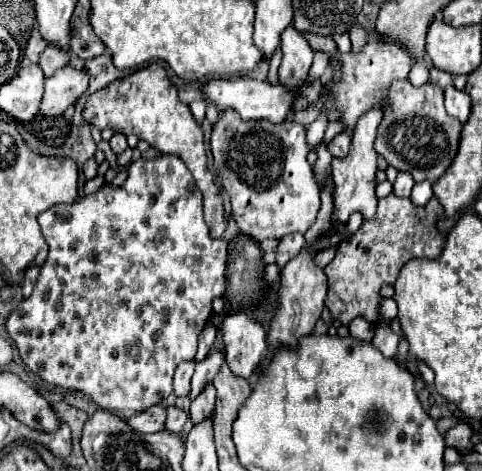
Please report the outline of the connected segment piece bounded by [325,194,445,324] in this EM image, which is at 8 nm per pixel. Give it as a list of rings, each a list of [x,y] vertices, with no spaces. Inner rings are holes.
[[[395,194],[381,198],[375,218],[365,220],[363,226],[351,236],[351,240],[343,240],[337,248],[333,262],[325,266],[325,274],[329,278],[325,306],[331,310],[331,316],[341,324],[349,324],[357,316],[365,316],[371,324],[377,324],[381,286],[385,282],[393,284],[397,280],[399,270],[409,260],[437,258],[441,254],[445,234],[435,228],[435,222],[441,214],[443,208],[435,196],[421,210],[413,206],[409,198],[397,198]]]

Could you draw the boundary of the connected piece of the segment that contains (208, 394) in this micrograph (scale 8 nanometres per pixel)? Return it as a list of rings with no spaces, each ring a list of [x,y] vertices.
[[[209,384],[193,402],[191,402],[191,422],[197,424],[209,416],[213,416],[215,410],[215,388],[213,384]]]

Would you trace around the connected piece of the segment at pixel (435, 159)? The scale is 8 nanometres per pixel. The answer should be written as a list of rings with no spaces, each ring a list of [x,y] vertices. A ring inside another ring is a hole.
[[[409,80],[391,82],[381,108],[383,120],[377,128],[375,152],[399,172],[409,172],[415,182],[439,180],[451,166],[453,154],[457,154],[463,128],[457,118],[445,112],[443,88],[433,82],[427,82],[425,86],[413,86]]]

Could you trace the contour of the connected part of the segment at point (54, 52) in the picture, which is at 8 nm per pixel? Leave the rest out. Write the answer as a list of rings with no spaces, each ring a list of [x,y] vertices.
[[[47,46],[47,48],[43,50],[41,58],[39,58],[39,66],[41,66],[45,78],[49,78],[55,70],[59,70],[59,68],[63,68],[63,66],[67,66],[67,64],[69,64],[69,54],[67,54],[67,52],[63,54],[63,52],[61,52],[59,48],[55,48],[55,46]]]

